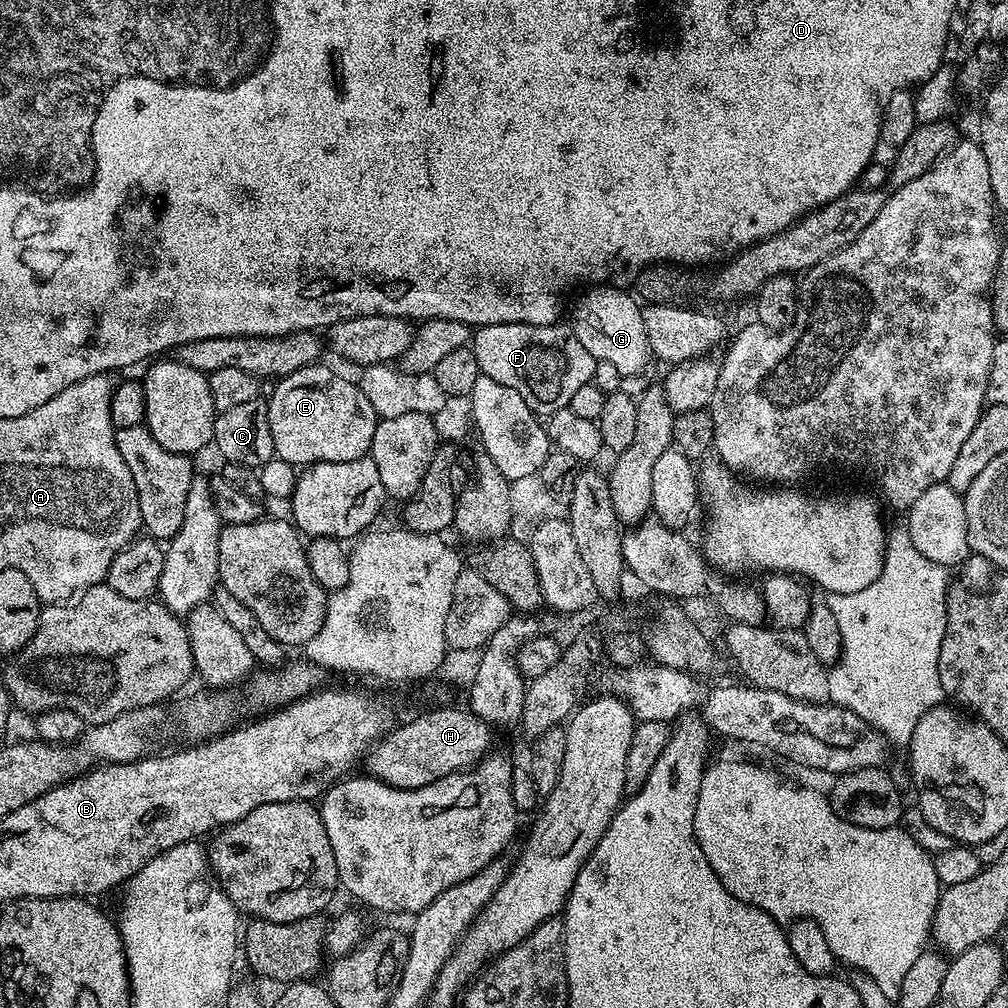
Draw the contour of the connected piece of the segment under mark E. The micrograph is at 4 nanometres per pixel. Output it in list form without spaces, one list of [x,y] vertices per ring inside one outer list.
[[[317,362],[310,366],[306,366],[302,370],[294,370],[288,376],[279,377],[273,384],[276,385],[272,388],[272,396],[269,395],[267,397],[267,402],[268,413],[270,414],[270,434],[274,438],[274,450],[279,459],[282,459],[293,466],[307,466],[310,464],[318,464],[322,460],[325,460],[326,462],[350,462],[351,460],[357,460],[358,458],[362,458],[371,453],[372,439],[374,438],[374,430],[378,423],[378,417],[374,410],[374,406],[370,406],[366,394],[362,394],[359,383],[352,381],[351,384],[350,381],[343,380],[338,373],[331,372],[331,370],[324,365],[324,362]]]

